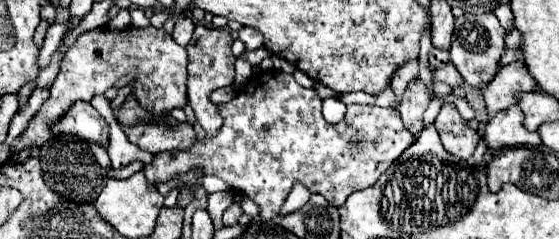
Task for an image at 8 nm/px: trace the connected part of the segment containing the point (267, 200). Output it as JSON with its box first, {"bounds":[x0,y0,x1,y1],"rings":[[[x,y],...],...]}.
{"bounds":[145,73,415,221],"rings":[[[261,73],[249,79],[243,91],[239,91],[233,101],[219,105],[219,113],[223,115],[223,127],[219,135],[205,137],[203,143],[195,143],[189,151],[175,153],[159,153],[151,165],[145,165],[145,175],[149,183],[169,181],[173,175],[187,173],[191,169],[203,169],[203,173],[215,173],[227,185],[231,185],[237,193],[247,195],[259,207],[259,217],[263,221],[271,221],[279,215],[281,205],[285,203],[295,181],[303,183],[311,193],[323,195],[333,207],[341,207],[345,199],[361,189],[373,187],[381,173],[415,141],[399,117],[397,109],[383,109],[375,105],[349,105],[345,119],[337,125],[331,125],[321,115],[321,99],[315,89],[301,87],[293,75],[287,73]]]}

